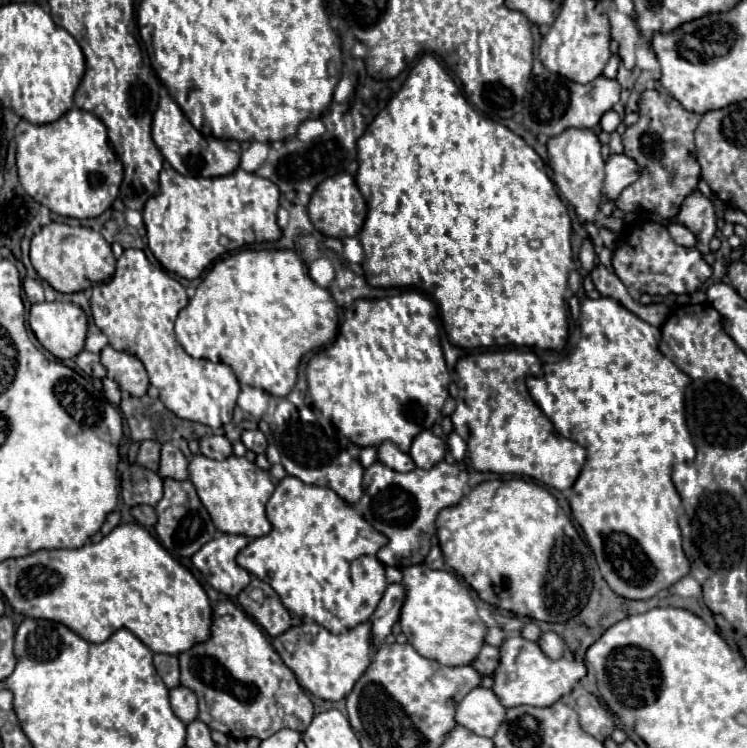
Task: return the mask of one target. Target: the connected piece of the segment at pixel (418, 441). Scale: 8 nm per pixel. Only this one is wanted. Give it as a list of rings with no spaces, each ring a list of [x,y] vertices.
[[[423,431],[419,433],[419,437],[415,437],[409,455],[413,457],[415,465],[421,469],[431,469],[433,465],[437,465],[443,455],[445,455],[445,441],[435,437],[431,431]]]

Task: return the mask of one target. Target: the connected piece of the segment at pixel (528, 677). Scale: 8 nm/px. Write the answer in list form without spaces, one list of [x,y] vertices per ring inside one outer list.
[[[509,635],[499,645],[499,665],[493,673],[493,693],[505,707],[533,705],[547,707],[559,701],[563,695],[571,693],[577,681],[587,673],[585,663],[577,661],[573,655],[551,661],[543,655],[537,643],[523,639],[521,635]]]

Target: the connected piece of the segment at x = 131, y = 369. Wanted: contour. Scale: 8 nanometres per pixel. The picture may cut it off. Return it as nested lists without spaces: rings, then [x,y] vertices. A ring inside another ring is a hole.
[[[107,345],[101,351],[103,367],[107,369],[107,377],[113,379],[121,391],[131,393],[133,397],[141,397],[147,393],[149,379],[143,363],[125,351],[115,351],[111,345]]]

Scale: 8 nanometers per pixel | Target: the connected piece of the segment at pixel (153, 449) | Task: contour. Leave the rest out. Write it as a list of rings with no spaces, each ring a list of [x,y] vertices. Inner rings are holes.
[[[143,441],[141,447],[139,447],[139,453],[137,453],[137,463],[143,465],[145,469],[151,469],[151,471],[157,471],[159,467],[159,443],[155,441]]]

